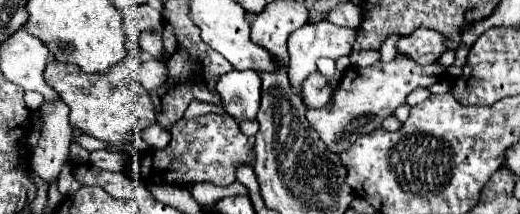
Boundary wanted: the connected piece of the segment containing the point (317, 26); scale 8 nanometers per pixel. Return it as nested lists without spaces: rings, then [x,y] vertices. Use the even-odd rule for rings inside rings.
[[[326,21],[320,23],[306,23],[304,27],[296,29],[290,37],[288,37],[288,53],[290,53],[290,67],[288,67],[288,77],[292,87],[300,93],[300,83],[312,73],[316,71],[316,61],[320,57],[330,57],[330,59],[338,59],[342,55],[350,55],[352,53],[352,41],[356,41],[356,27],[338,27]]]

